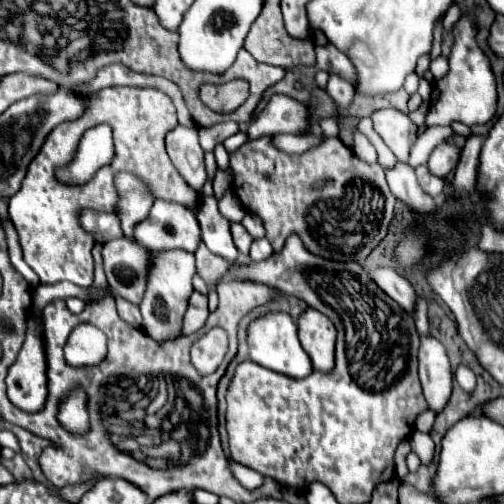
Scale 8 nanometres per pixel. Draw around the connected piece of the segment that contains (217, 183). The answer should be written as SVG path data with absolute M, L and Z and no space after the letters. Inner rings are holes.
M216 170L216 176L214 176L214 196L216 198L222 198L224 190L230 186L230 174L226 170Z

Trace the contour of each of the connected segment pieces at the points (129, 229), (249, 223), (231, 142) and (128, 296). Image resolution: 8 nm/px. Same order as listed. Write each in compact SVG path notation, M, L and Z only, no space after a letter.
M116 172L114 188L118 194L114 214L120 218L122 232L130 240L134 240L134 226L146 220L146 214L154 204L154 196L146 188L146 184L140 182L140 178L134 176L132 172Z
M246 214L241 223L254 239L262 238L266 234L263 222L255 215Z
M240 130L238 134L234 134L234 136L230 136L226 142L224 142L224 146L226 146L226 150L228 152L232 152L232 150L236 150L236 148L240 148L244 142L248 140L248 134L244 132L244 130Z
M116 238L104 242L100 254L112 292L132 304L140 304L146 290L150 252L128 238Z

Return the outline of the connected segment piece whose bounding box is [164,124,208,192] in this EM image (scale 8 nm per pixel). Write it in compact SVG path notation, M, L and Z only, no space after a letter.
M178 124L166 134L164 140L166 152L180 176L188 182L192 190L200 192L208 176L204 168L204 150L198 144L198 130Z

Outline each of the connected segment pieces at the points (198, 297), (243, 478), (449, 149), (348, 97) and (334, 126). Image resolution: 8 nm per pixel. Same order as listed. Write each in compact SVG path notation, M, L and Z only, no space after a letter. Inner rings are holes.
M192 292L190 294L190 300L188 300L188 308L186 308L186 314L184 314L184 326L182 326L182 336L186 334L194 334L198 332L206 318L208 318L208 298L200 292Z
M230 460L230 466L232 466L234 476L240 480L240 484L242 484L244 488L248 488L248 490L258 490L258 488L264 484L264 476L258 474L256 470L244 468L244 466L240 466L240 464L234 464L232 460Z
M450 142L440 144L438 148L432 150L432 154L428 158L430 174L434 174L438 178L446 178L448 174L452 174L454 166L458 162L458 156L460 156L460 150L454 144L450 144Z
M330 74L330 80L328 80L328 86L326 86L328 94L332 96L334 102L342 104L342 106L350 106L352 98L354 98L354 88L350 82L346 82L344 78L336 76L336 74Z
M322 116L320 120L318 120L318 124L320 124L320 128L324 130L324 134L326 136L338 136L338 120L336 118L332 118L332 116Z

